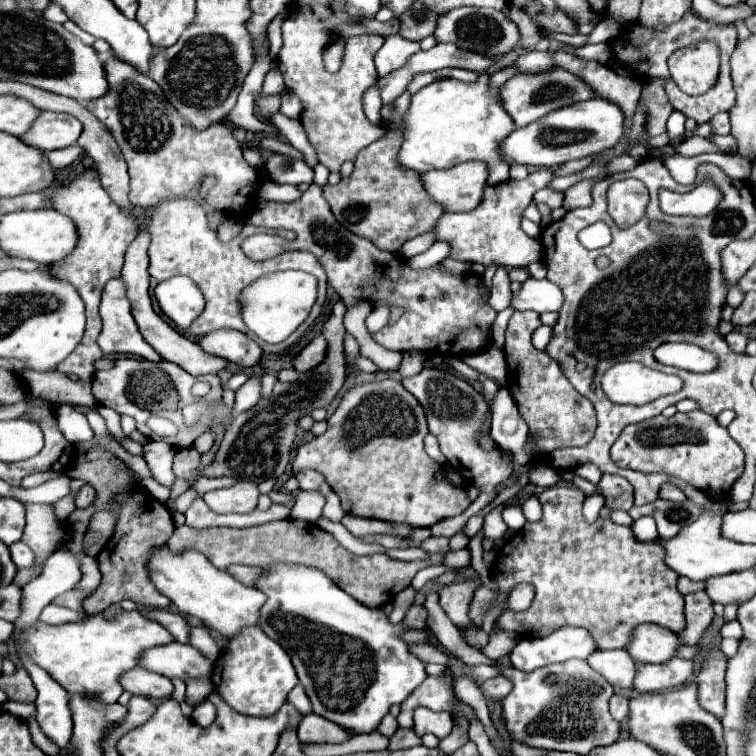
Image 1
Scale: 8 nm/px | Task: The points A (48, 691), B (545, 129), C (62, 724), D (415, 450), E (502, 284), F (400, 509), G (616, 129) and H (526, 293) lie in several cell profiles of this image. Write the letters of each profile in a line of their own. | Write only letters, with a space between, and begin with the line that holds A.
A C
B G
D F
E
H

